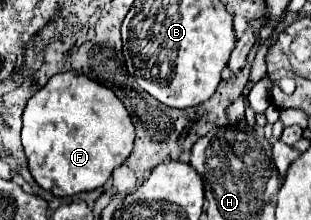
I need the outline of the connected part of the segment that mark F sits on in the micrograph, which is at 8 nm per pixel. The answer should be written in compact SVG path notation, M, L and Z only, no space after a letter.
M66 71L50 81L24 109L22 147L34 181L56 197L70 197L102 187L134 147L134 125L112 89L78 71Z

